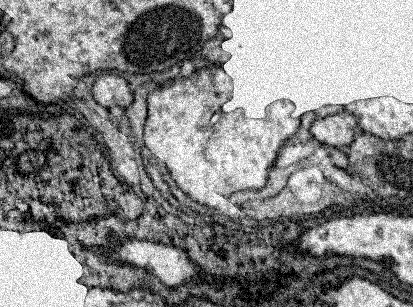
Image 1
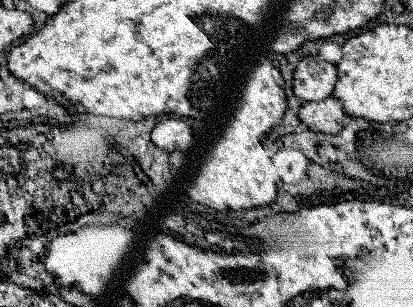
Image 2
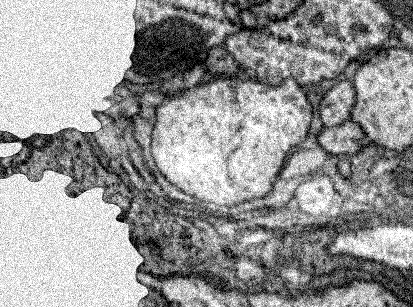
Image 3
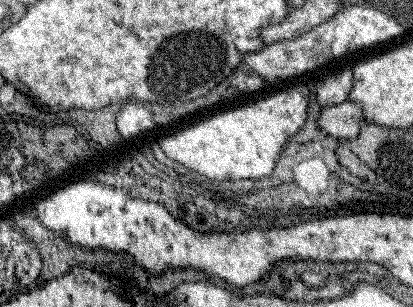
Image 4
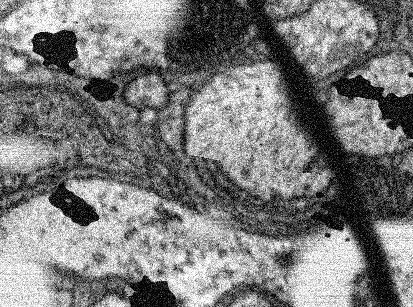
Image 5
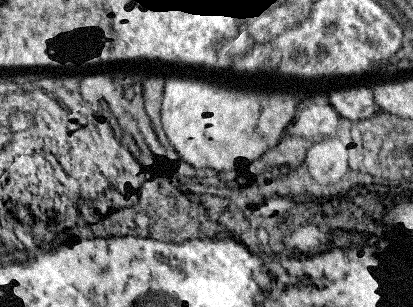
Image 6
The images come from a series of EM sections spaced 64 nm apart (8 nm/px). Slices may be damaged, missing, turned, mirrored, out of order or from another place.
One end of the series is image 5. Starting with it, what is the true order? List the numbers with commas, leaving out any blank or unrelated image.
5, 2, 4, 1, 3, 6

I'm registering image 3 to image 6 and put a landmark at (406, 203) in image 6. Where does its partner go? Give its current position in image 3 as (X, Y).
(391, 229)

